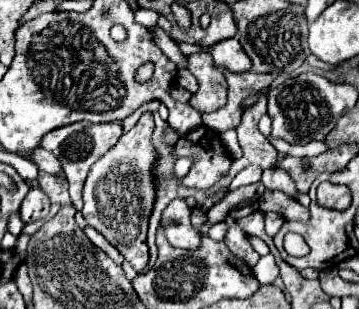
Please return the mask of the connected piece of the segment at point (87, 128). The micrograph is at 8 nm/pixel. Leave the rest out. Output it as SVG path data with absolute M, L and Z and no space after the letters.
M71 123L67 127L59 127L51 133L47 133L41 141L41 147L51 151L63 165L63 171L67 175L67 181L69 181L69 195L71 195L71 201L75 205L75 209L81 209L83 201L81 201L81 189L83 189L83 183L85 183L85 177L91 169L91 165L107 151L111 149L117 139L121 137L121 123Z

